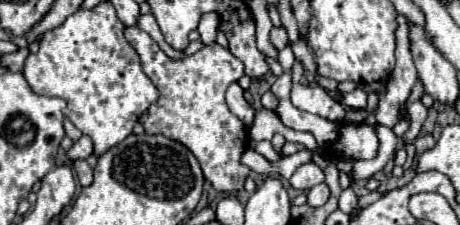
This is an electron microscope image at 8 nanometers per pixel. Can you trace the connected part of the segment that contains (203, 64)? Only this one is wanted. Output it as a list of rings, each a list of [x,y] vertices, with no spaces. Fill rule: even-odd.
[[[126,27],[124,37],[138,51],[142,59],[142,71],[160,91],[158,101],[150,105],[142,123],[146,133],[160,133],[186,145],[198,159],[204,177],[214,185],[214,189],[224,193],[242,189],[244,179],[250,173],[250,169],[240,163],[240,157],[246,151],[248,131],[244,123],[230,113],[224,95],[228,85],[244,75],[244,65],[218,43],[202,47],[190,57],[172,59],[148,33],[138,27]]]

